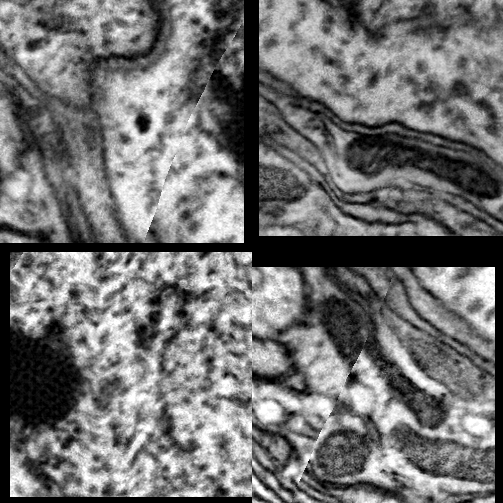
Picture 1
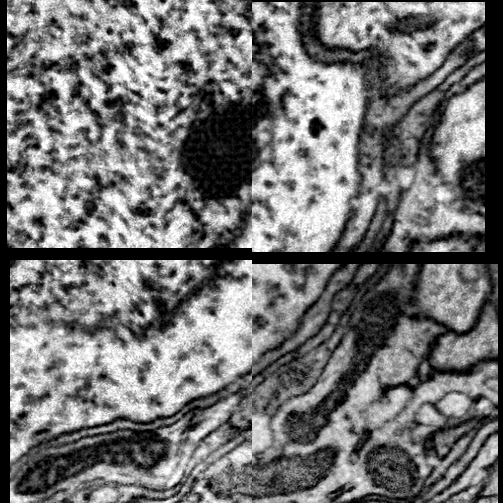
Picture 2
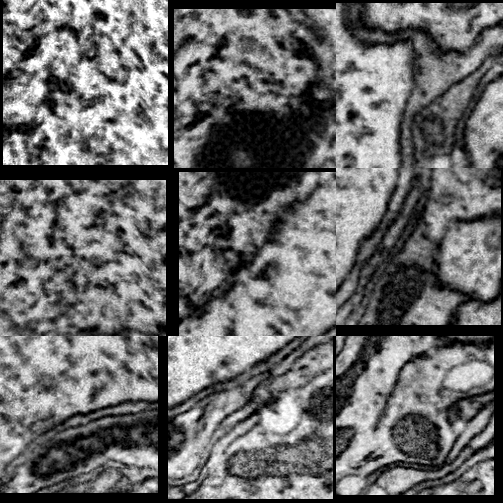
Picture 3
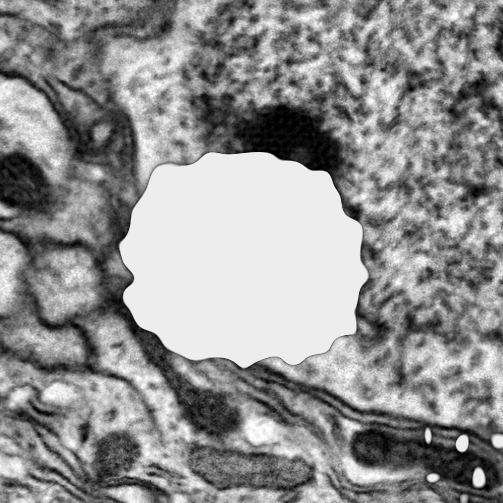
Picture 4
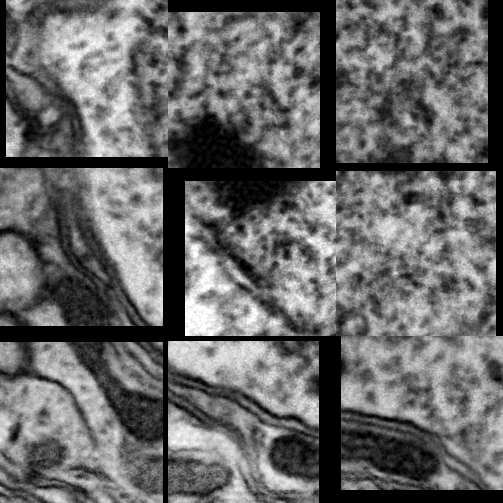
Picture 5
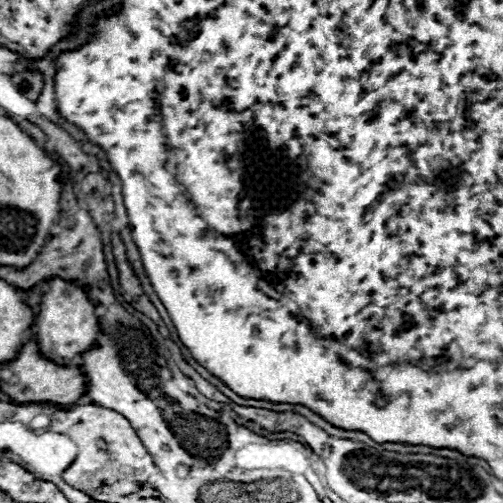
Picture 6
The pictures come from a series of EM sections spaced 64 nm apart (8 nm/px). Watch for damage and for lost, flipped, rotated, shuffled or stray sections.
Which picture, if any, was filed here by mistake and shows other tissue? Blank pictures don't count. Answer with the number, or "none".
none

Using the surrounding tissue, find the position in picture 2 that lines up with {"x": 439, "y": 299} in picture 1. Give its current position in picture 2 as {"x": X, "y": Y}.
{"x": 296, "y": 315}

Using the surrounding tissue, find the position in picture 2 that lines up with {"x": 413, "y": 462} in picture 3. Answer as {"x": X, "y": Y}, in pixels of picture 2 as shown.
{"x": 385, "y": 492}

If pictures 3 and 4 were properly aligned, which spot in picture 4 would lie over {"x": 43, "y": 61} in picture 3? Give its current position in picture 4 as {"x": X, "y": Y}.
{"x": 491, "y": 65}

